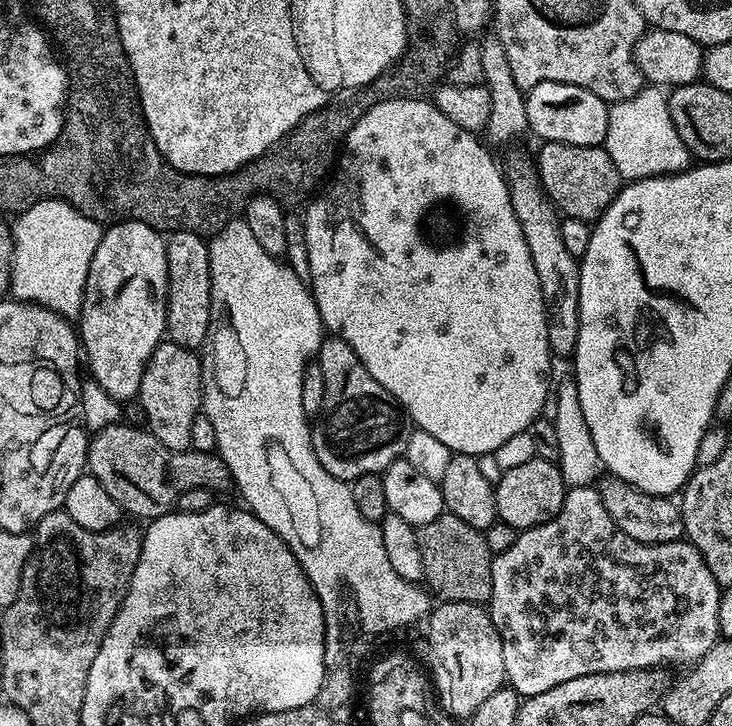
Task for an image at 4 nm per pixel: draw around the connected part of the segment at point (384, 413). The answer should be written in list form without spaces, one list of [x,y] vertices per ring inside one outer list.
[[[329,335],[320,341],[318,363],[322,366],[322,378],[326,382],[326,394],[320,407],[320,415],[311,425],[312,445],[318,462],[330,474],[345,482],[354,481],[362,474],[383,473],[385,468],[390,467],[394,461],[407,453],[404,451],[408,448],[410,421],[404,409],[385,388],[378,386],[378,382],[370,378],[358,354],[354,354],[354,350],[350,350],[350,346],[337,336]]]

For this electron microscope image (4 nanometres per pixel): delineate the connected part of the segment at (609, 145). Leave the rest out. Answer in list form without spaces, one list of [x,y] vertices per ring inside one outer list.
[[[659,91],[639,92],[634,98],[613,104],[608,109],[608,129],[602,147],[610,154],[610,162],[618,166],[620,177],[628,182],[682,172],[690,164],[689,150],[682,138],[678,138],[678,130],[674,130],[667,99],[656,92]]]

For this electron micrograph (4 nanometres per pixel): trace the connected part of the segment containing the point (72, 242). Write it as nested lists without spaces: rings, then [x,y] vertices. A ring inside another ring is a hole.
[[[40,198],[19,213],[12,232],[10,255],[10,292],[26,304],[40,304],[65,318],[79,317],[84,301],[90,262],[104,228],[98,221],[83,216],[63,199]]]

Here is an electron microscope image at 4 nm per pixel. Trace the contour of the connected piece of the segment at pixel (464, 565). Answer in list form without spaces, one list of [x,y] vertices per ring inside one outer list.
[[[442,514],[434,518],[434,522],[423,525],[418,535],[427,587],[433,593],[436,591],[441,601],[453,600],[454,602],[487,605],[492,596],[494,553],[486,546],[484,532],[474,526],[466,526],[462,518]]]

